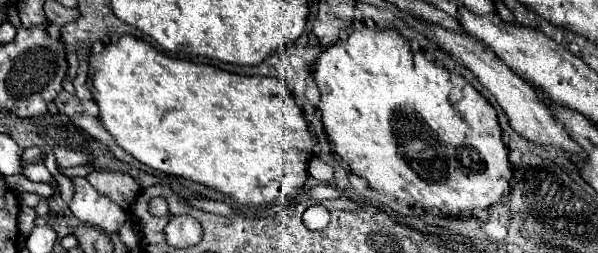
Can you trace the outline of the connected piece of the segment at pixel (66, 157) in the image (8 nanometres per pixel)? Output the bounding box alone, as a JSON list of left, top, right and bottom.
[54,147,86,167]

